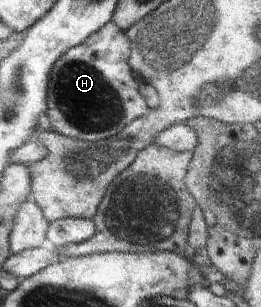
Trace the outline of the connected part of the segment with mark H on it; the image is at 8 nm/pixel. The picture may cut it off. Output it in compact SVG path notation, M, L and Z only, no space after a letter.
M108 21L99 31L91 34L83 43L68 49L54 63L47 82L46 110L51 129L84 142L96 143L107 139L123 129L130 121L144 116L148 111L146 99L137 91L128 59L131 46L128 35L113 21Z

